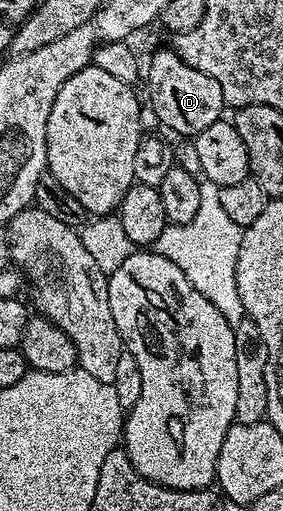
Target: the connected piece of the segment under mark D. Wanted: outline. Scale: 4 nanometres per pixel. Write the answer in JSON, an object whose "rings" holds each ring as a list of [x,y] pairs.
{"rings":[[[173,49],[155,51],[151,55],[151,64],[145,67],[145,83],[151,94],[151,107],[155,115],[171,131],[179,135],[194,137],[201,129],[209,129],[224,114],[225,104],[221,85],[213,81],[201,69],[193,69],[193,65],[185,65],[181,57]]]}

